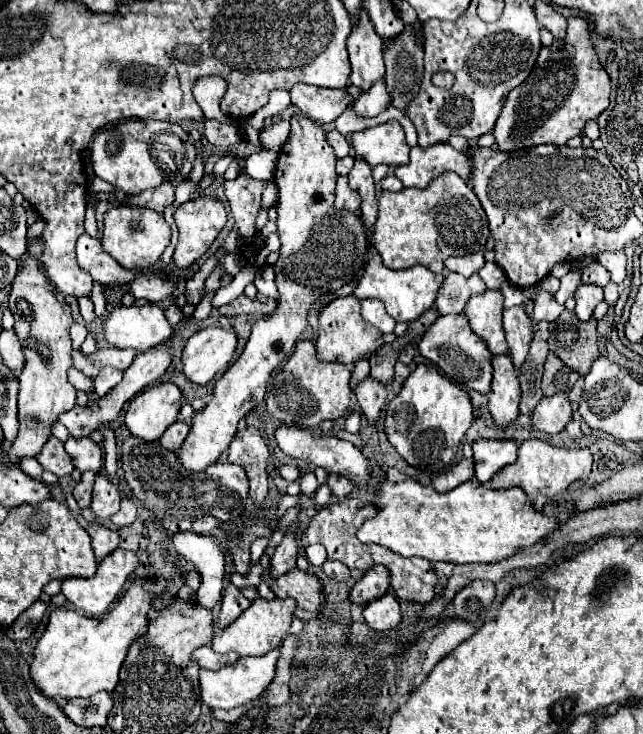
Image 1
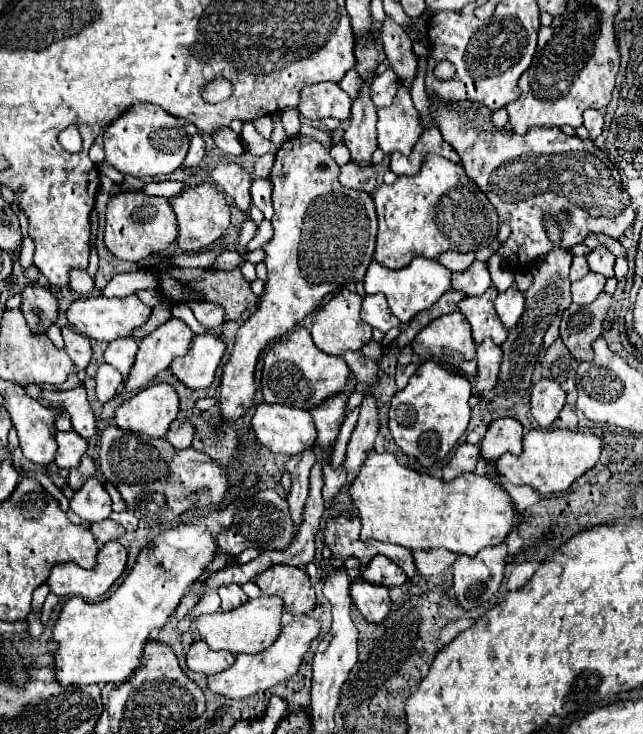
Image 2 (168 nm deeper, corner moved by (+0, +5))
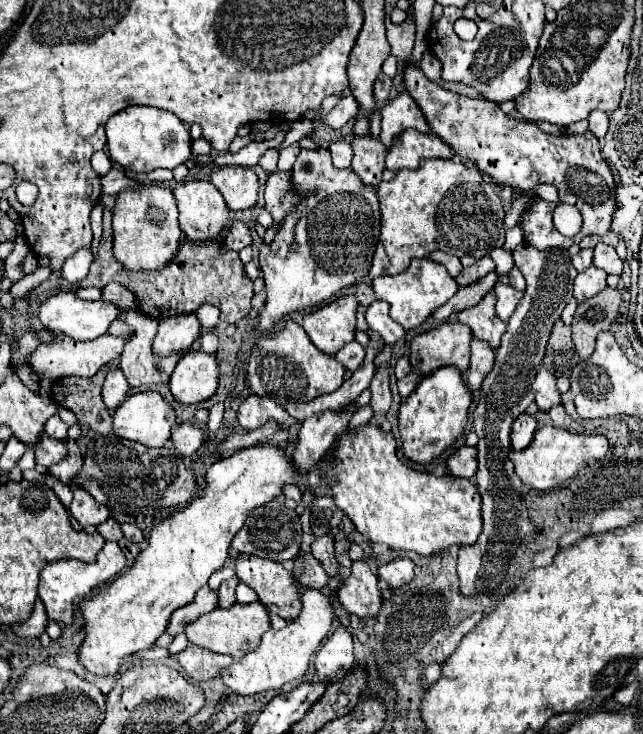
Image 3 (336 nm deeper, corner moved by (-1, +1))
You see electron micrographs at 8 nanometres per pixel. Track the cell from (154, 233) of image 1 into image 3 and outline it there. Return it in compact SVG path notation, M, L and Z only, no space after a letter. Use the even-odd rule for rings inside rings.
M144 186L142 190L122 190L114 204L114 256L128 270L156 270L166 266L178 252L182 230L178 226L176 200L170 188Z

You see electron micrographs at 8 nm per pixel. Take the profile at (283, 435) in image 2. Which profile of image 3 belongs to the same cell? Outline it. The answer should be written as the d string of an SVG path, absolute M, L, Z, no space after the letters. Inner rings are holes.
M252 394L240 404L238 422L242 428L256 430L256 428L262 428L268 420L276 420L280 424L280 428L286 432L288 444L296 444L300 422L296 418L288 416L288 412L282 406L278 406L274 400Z

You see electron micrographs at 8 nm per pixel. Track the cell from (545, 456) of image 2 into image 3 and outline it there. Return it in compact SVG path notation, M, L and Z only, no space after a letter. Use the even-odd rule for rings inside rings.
M542 426L534 432L532 444L526 450L510 452L510 460L514 464L514 472L522 480L522 484L540 490L550 492L558 486L562 486L566 480L574 478L580 468L584 468L592 458L600 460L608 454L608 440L602 434L574 434L556 426Z

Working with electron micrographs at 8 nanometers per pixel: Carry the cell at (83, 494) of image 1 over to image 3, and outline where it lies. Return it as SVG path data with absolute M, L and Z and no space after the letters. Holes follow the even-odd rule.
M70 442L68 446L70 446L68 448L68 458L50 468L50 474L56 476L64 484L70 484L76 478L76 474L80 474L80 468L84 466L84 456L80 454L78 444Z

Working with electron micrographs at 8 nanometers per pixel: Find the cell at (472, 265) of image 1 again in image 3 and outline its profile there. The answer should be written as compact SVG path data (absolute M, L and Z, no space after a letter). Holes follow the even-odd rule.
M432 252L430 258L440 262L440 264L444 264L452 278L456 278L460 274L460 270L462 270L462 264L460 264L460 260L456 256L450 256L450 254L444 254L444 252Z

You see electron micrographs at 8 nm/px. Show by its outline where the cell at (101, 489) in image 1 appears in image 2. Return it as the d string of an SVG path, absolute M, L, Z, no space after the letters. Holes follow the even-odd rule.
M89 478L71 498L71 510L83 522L99 522L111 514L111 498L97 478Z

